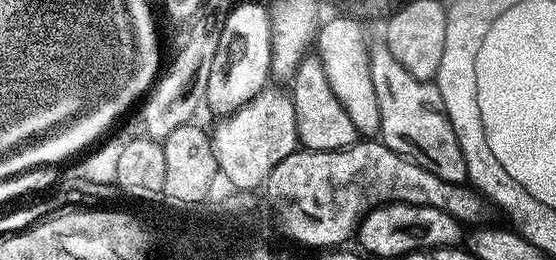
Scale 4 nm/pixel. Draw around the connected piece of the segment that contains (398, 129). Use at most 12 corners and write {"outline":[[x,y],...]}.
{"outline":[[384,39],[368,46],[379,140],[446,183],[468,181],[440,92]]}

